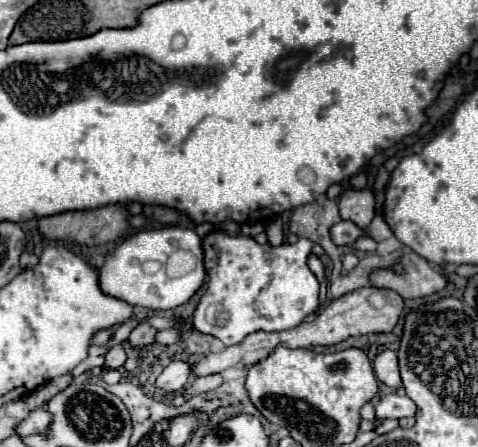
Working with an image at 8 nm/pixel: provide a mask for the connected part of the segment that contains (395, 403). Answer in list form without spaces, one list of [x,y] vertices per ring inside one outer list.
[[[388,393],[382,397],[382,401],[376,405],[376,419],[402,419],[402,417],[414,417],[416,405],[410,397],[402,393]]]

